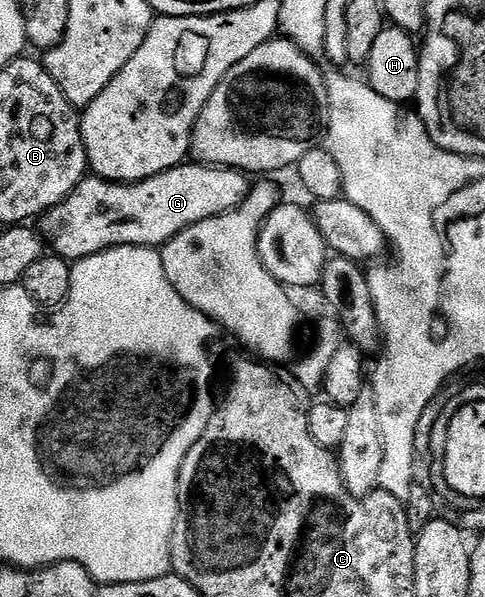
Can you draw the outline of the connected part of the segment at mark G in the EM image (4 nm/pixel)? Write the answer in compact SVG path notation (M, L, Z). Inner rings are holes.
M184 163L169 171L146 177L144 181L104 181L101 177L88 175L64 201L57 203L48 213L38 218L37 229L44 242L53 248L54 256L64 257L72 263L84 261L117 245L146 245L162 247L178 233L201 223L210 217L222 217L236 212L239 204L251 196L252 178L241 169L224 169L217 165Z

